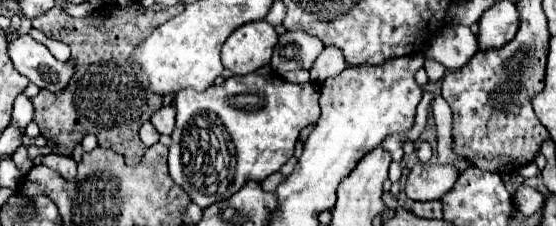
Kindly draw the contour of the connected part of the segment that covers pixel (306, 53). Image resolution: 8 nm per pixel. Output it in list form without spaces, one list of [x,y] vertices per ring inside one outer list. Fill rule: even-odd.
[[[285,32],[279,36],[279,42],[273,50],[271,66],[279,74],[289,70],[309,70],[321,52],[321,40],[301,32]]]

